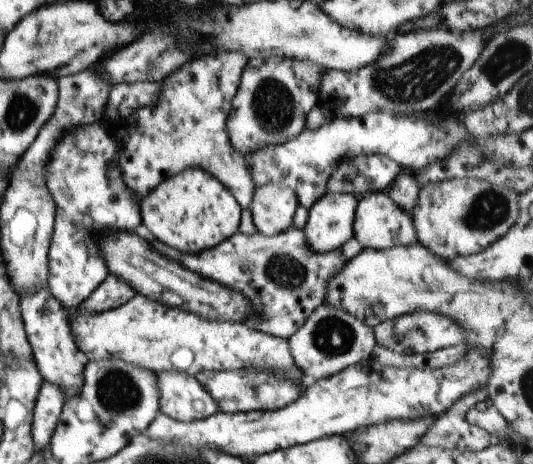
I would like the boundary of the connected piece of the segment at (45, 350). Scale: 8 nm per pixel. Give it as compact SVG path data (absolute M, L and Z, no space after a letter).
M48 286L27 293L19 301L21 318L35 366L45 381L63 388L65 402L82 389L88 358L77 348L69 326L69 311L49 292Z

